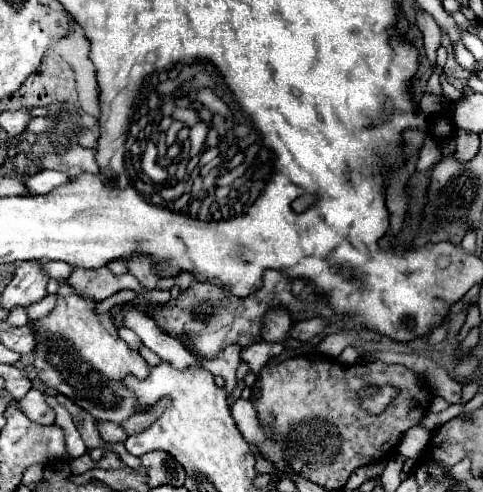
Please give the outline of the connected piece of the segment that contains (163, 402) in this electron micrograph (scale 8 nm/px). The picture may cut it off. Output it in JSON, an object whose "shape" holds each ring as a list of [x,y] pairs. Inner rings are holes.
{"shape":[[[168,397],[162,398],[149,411],[140,415],[133,415],[121,426],[129,436],[141,433],[162,414],[169,403]]]}

